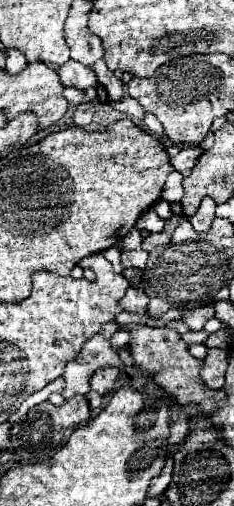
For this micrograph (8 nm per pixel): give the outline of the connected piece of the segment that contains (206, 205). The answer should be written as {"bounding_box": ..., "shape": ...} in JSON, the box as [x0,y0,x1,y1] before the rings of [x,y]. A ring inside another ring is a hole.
{"bounding_box":[189,198,217,232],"shape":[[[203,198],[197,214],[189,218],[189,222],[197,232],[207,232],[211,228],[211,222],[215,220],[215,206],[217,204],[211,198]]]}

